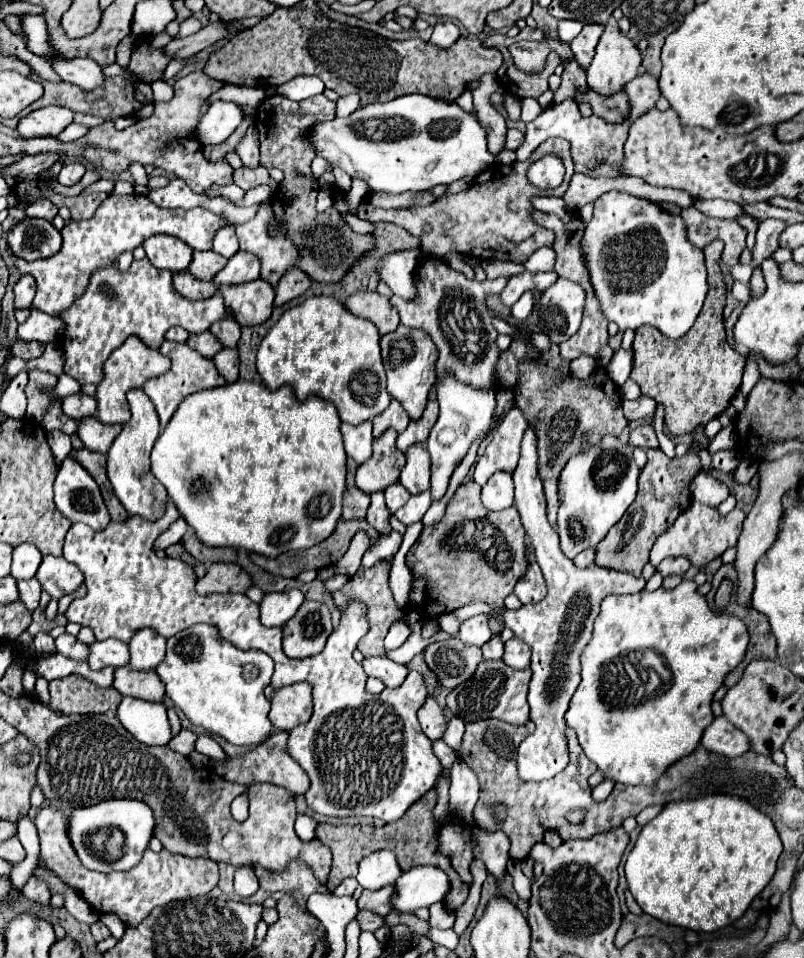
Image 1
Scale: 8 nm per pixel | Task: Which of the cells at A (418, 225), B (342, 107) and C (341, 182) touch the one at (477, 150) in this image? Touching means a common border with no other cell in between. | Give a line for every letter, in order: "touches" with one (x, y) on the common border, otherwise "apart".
A: touches (484, 169)
B: touches (349, 114)
C: touches (343, 170)

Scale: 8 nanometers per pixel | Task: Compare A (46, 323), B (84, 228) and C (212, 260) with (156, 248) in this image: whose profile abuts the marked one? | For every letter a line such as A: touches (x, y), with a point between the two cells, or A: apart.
A: apart
B: touches (172, 236)
C: touches (191, 260)

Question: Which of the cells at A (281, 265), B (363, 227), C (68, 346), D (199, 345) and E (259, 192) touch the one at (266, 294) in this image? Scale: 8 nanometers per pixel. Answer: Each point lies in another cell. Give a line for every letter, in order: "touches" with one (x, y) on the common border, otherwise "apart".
A: touches (267, 281)
B: apart
C: touches (223, 301)
D: apart
E: apart

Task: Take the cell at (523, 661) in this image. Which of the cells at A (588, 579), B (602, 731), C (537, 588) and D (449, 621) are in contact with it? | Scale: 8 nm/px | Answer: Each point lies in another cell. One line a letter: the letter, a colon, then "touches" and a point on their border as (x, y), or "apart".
A: touches (528, 646)
B: apart
C: apart
D: apart

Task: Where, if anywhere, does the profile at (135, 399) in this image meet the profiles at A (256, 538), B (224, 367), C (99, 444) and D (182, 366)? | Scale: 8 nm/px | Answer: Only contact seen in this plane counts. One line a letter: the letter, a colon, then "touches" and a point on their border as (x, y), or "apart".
A: touches (151, 470)
B: apart
C: touches (114, 439)
D: touches (152, 406)

